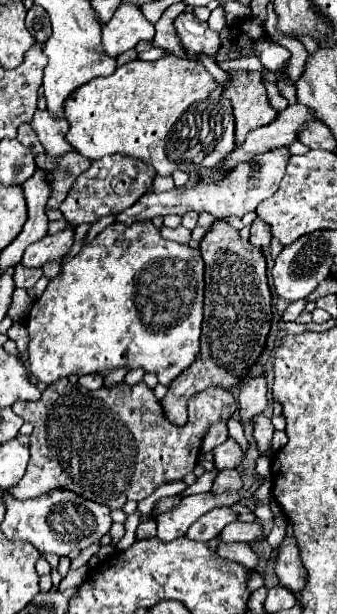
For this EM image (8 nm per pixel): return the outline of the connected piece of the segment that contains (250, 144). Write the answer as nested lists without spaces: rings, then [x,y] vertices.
[[[297,103],[297,105],[289,105],[283,113],[279,113],[279,117],[269,123],[267,127],[259,127],[255,131],[251,131],[245,139],[245,143],[237,149],[233,149],[225,161],[221,161],[217,167],[219,169],[231,169],[237,163],[243,161],[251,161],[253,157],[265,153],[265,151],[273,151],[277,147],[289,147],[291,143],[297,141],[297,131],[301,131],[301,127],[305,127],[305,123],[313,123],[319,121],[313,111],[309,111],[309,107]]]

